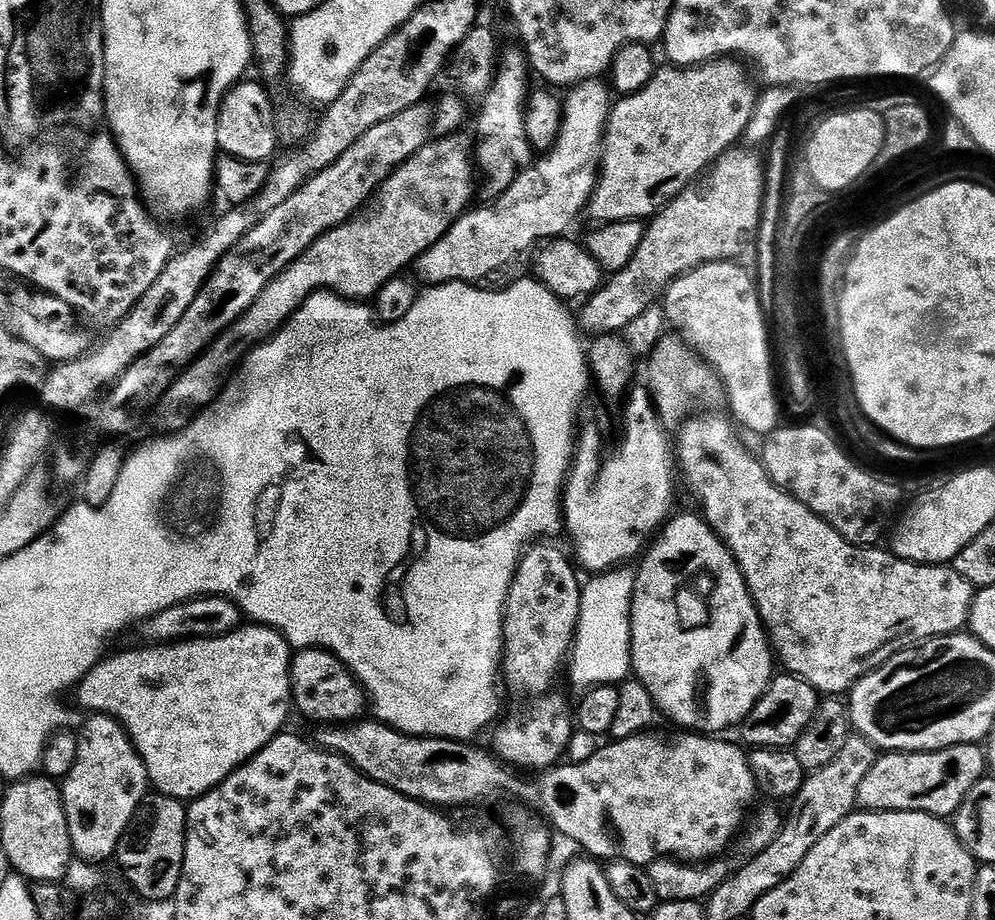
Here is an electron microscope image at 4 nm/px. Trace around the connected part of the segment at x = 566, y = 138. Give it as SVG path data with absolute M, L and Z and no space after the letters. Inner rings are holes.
M588 80L585 84L575 85L563 97L564 121L560 124L560 136L556 139L554 147L545 151L541 155L544 156L541 160L539 157L529 164L502 195L485 203L483 205L485 208L473 207L463 216L458 217L450 226L450 230L446 230L442 239L424 253L423 263L428 263L432 268L440 268L439 283L484 282L480 280L494 275L499 268L506 267L515 256L528 251L531 253L541 242L551 242L567 233L564 231L579 218L580 212L582 216L587 209L588 202L592 199L592 192L596 188L596 178L600 174L600 158L604 147L604 127L608 124L610 111L608 92L610 93L609 85L600 80Z

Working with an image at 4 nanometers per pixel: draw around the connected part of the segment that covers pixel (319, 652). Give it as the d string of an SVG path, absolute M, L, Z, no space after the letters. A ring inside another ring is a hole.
M302 648L292 656L292 702L295 711L317 720L320 726L350 724L366 712L366 693L360 681L336 655L323 648Z

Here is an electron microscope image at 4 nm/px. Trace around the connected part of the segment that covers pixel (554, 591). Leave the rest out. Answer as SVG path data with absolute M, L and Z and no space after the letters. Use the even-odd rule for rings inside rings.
M552 542L529 547L520 557L504 607L503 683L507 687L509 684L520 696L537 699L533 708L524 708L513 716L505 715L494 728L495 755L516 770L557 767L565 759L574 733L573 709L571 712L560 696L544 696L569 663L580 626L582 580L576 577L577 569L565 552L555 548Z

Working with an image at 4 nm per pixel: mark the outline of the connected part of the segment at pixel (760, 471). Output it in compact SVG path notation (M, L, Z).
M700 412L689 415L687 419L679 425L680 444L678 440L678 468L682 473L682 480L692 487L694 495L700 499L702 515L708 521L721 540L732 552L736 559L736 565L740 567L740 572L744 575L744 581L748 587L748 592L752 600L756 603L756 609L760 615L760 621L764 624L764 631L768 634L770 647L774 653L775 659L785 664L783 666L793 676L805 680L812 688L815 688L820 694L842 694L847 693L852 685L864 676L869 676L875 668L881 668L887 662L893 652L900 651L901 648L915 646L925 640L931 640L933 636L950 636L959 633L968 623L968 615L972 609L972 598L974 589L966 578L962 578L956 573L952 566L933 566L930 564L912 564L909 560L900 560L893 556L891 551L881 549L876 546L861 546L851 544L838 530L831 528L820 516L815 516L801 500L795 500L790 493L779 488L774 481L768 477L768 471L765 470L763 463L756 460L748 453L748 448L742 441L736 437L738 428L727 415L720 412Z

